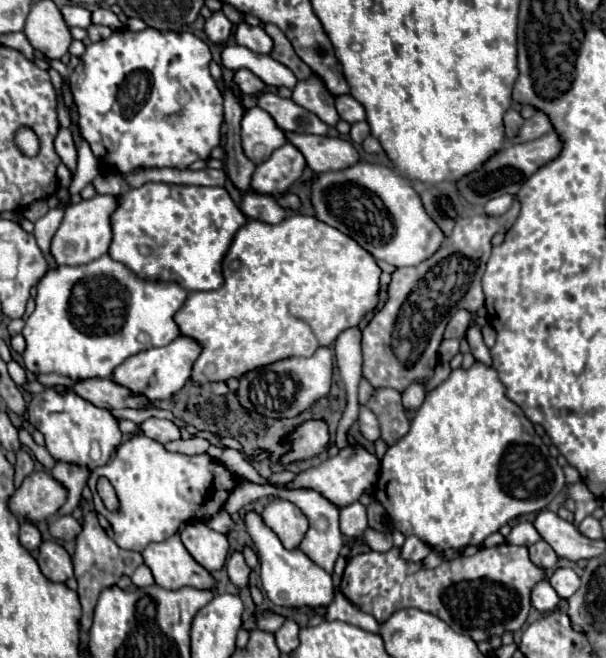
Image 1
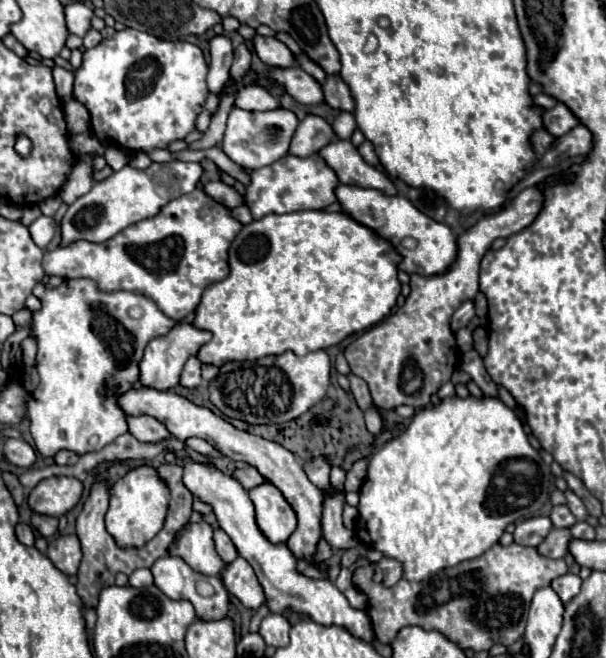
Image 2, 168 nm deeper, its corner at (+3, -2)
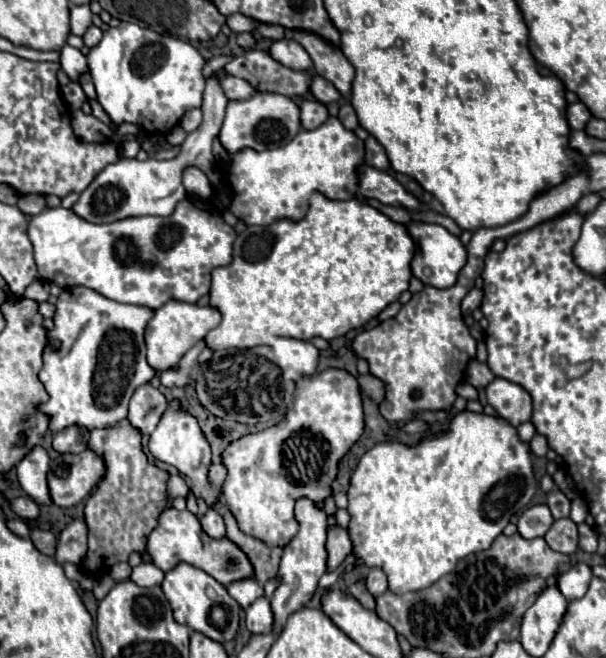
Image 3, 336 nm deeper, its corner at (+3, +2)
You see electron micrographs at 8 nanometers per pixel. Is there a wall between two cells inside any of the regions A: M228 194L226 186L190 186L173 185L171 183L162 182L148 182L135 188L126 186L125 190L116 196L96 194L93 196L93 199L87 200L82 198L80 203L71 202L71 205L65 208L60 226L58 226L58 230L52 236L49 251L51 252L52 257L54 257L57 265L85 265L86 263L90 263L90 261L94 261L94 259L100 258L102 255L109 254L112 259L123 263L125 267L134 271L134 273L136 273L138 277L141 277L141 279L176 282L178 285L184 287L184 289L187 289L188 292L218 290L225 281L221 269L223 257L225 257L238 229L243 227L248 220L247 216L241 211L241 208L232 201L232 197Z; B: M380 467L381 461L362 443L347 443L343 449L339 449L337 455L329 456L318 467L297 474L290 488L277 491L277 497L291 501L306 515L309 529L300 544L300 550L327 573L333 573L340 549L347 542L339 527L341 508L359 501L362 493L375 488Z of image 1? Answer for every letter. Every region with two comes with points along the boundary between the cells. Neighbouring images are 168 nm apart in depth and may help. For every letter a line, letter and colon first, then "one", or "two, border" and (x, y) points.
A: two, border (115, 196), (117, 204), (110, 214), (111, 238), (107, 253)
B: two, border (289, 488), (310, 488), (341, 507)

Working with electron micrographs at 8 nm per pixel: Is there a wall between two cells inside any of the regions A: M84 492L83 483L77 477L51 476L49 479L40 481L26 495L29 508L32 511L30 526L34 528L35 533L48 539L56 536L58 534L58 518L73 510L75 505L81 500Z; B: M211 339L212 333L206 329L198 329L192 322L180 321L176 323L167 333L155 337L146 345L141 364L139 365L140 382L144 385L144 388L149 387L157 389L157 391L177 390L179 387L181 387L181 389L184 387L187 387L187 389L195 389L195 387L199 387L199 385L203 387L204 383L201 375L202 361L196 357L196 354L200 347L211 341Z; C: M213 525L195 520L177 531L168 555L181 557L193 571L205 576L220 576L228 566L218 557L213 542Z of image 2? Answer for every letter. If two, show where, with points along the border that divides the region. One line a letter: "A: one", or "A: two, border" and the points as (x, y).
A: two, border (32, 512), (41, 512), (58, 517)
B: two, border (195, 355), (193, 354), (180, 370), (178, 379), (180, 386)
C: one

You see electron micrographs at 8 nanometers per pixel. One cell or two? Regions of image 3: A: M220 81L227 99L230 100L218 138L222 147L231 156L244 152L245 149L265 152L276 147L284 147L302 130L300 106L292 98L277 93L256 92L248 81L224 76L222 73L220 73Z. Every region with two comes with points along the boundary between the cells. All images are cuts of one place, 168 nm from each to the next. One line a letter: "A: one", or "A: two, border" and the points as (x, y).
A: two, border (256, 92), (243, 100), (229, 100)

